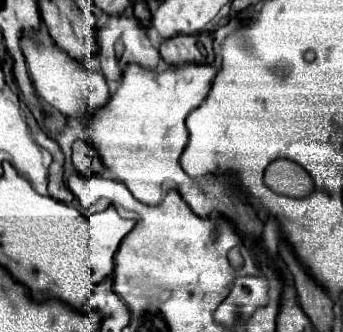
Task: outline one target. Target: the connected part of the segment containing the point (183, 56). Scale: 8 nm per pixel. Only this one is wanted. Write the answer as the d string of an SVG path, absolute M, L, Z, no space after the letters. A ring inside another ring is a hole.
M207 33L199 35L177 35L163 41L161 59L167 65L177 63L213 63L213 43Z

